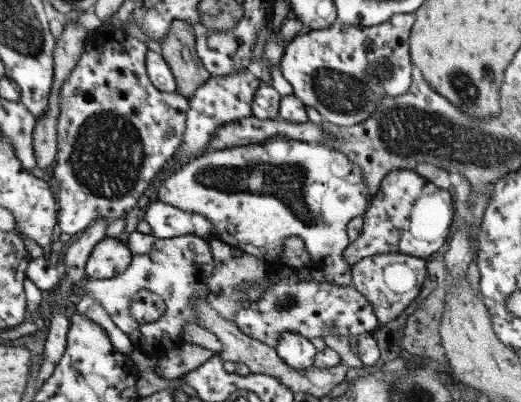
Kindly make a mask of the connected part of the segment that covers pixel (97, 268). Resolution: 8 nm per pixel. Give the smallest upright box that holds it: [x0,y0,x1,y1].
[85,237,131,279]

